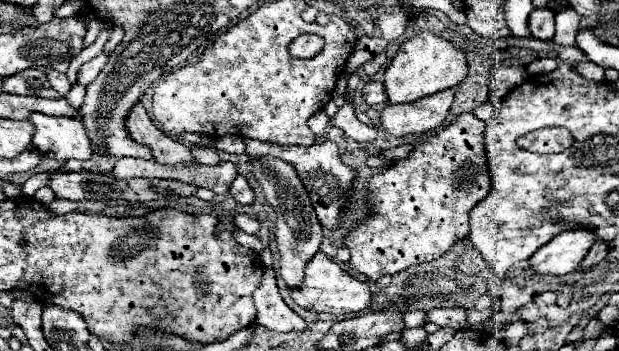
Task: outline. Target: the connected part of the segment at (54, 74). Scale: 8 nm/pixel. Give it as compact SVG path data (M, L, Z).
M49 68L45 74L47 74L47 80L51 82L51 86L53 86L61 96L65 96L65 94L67 94L67 90L71 88L71 84L69 84L67 76L65 76L65 74L61 74L61 72L57 72L57 70L53 70L53 68Z

